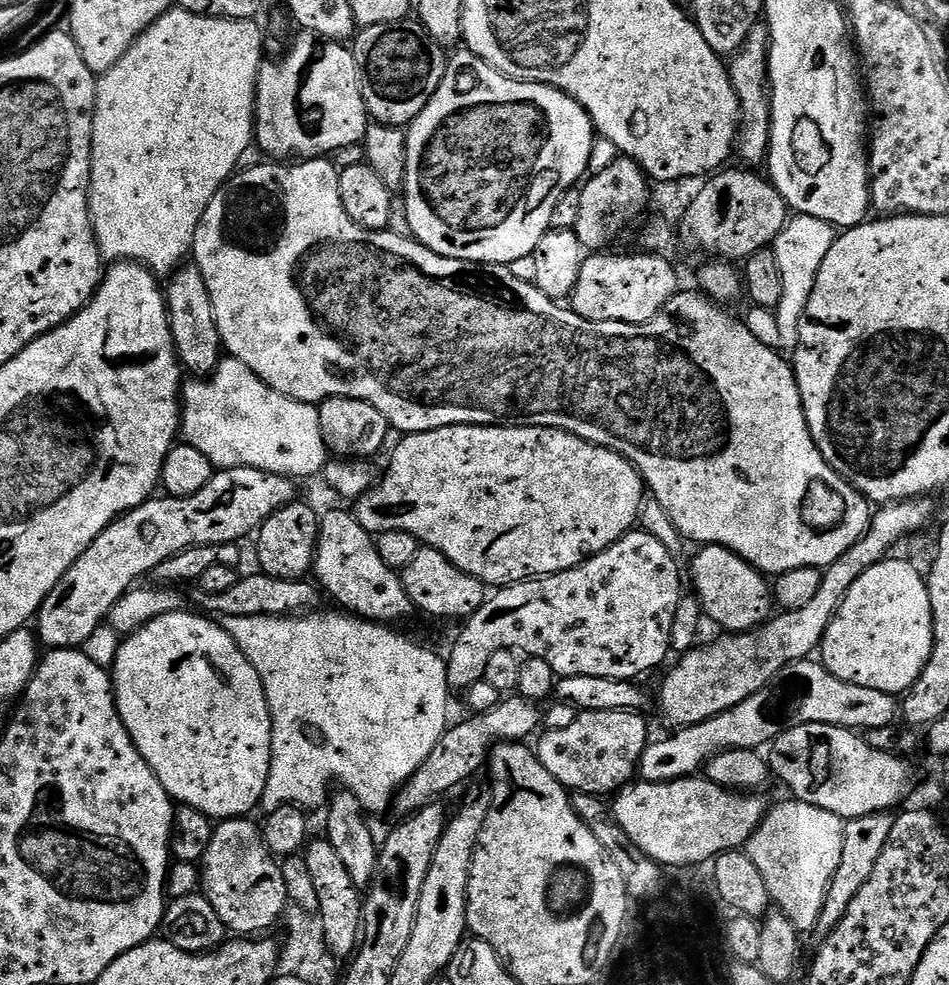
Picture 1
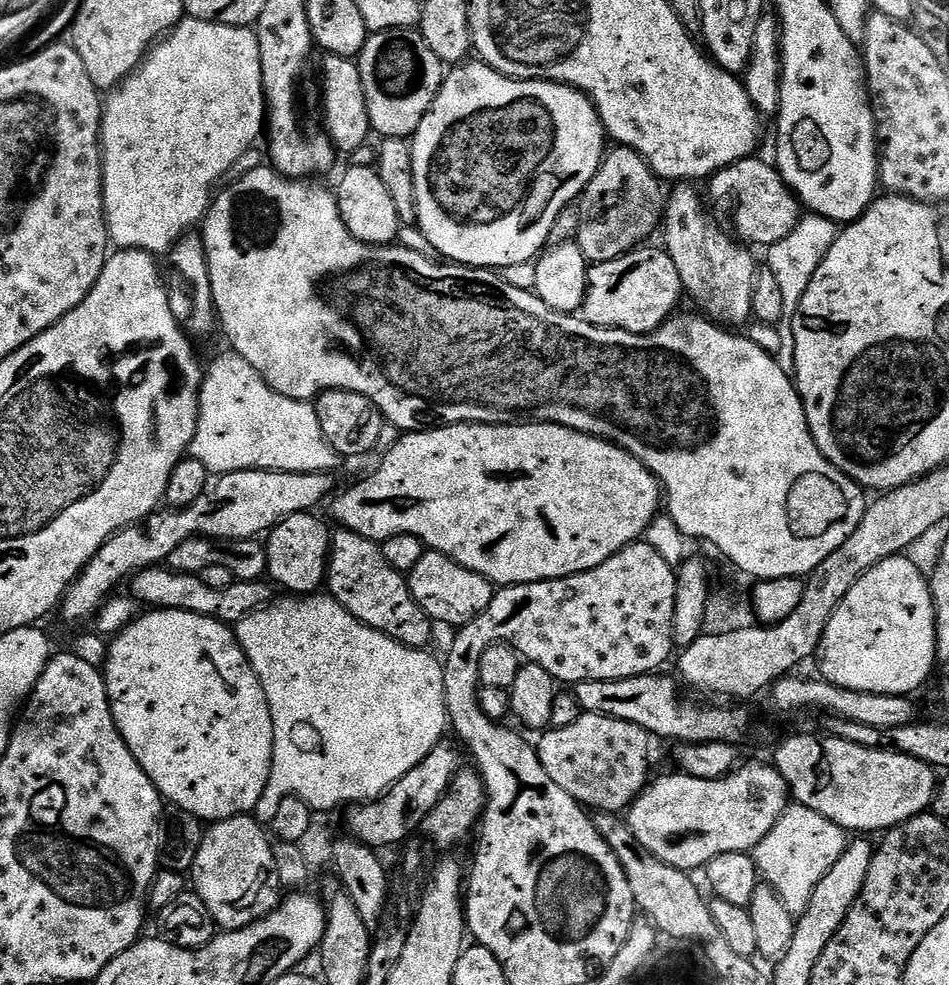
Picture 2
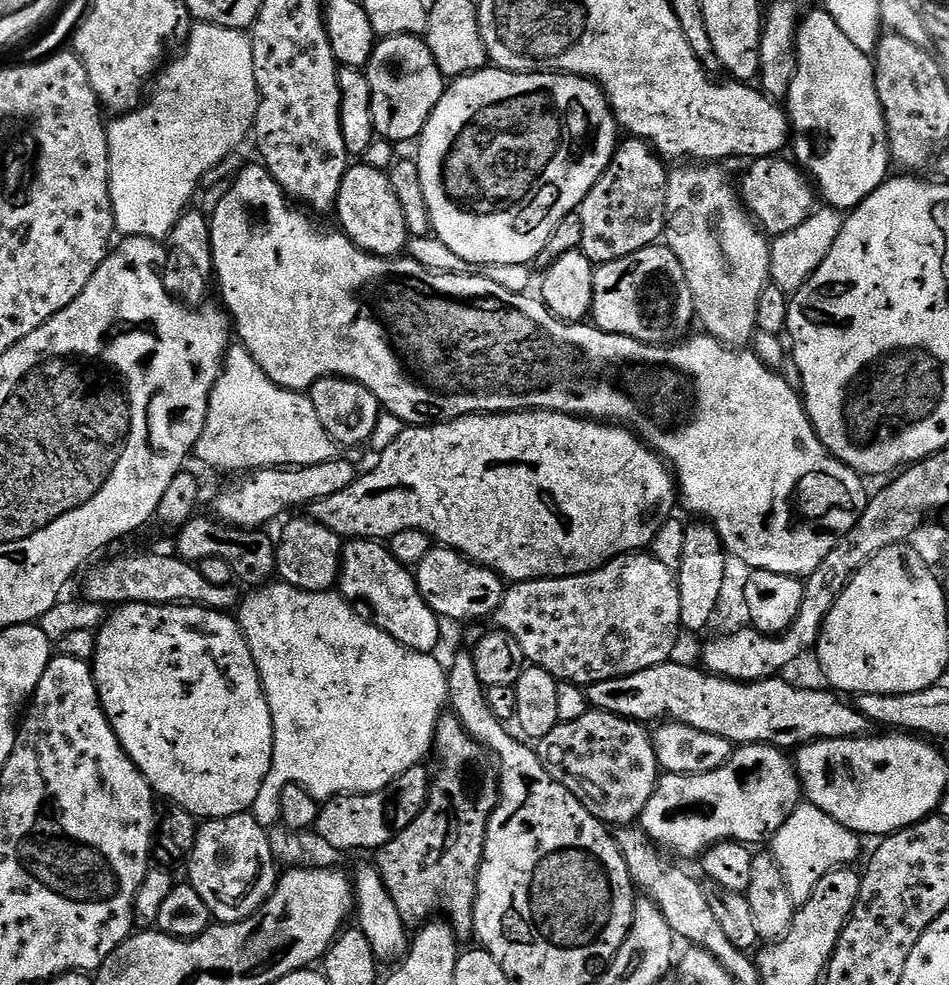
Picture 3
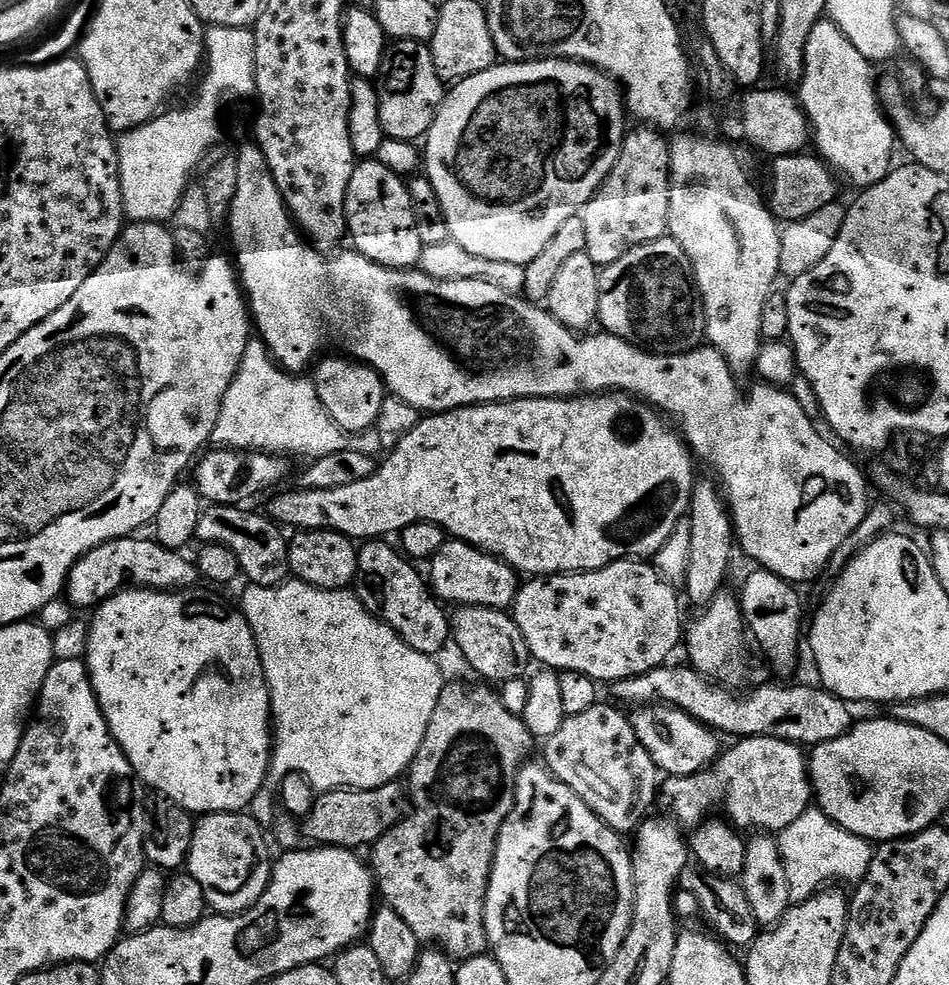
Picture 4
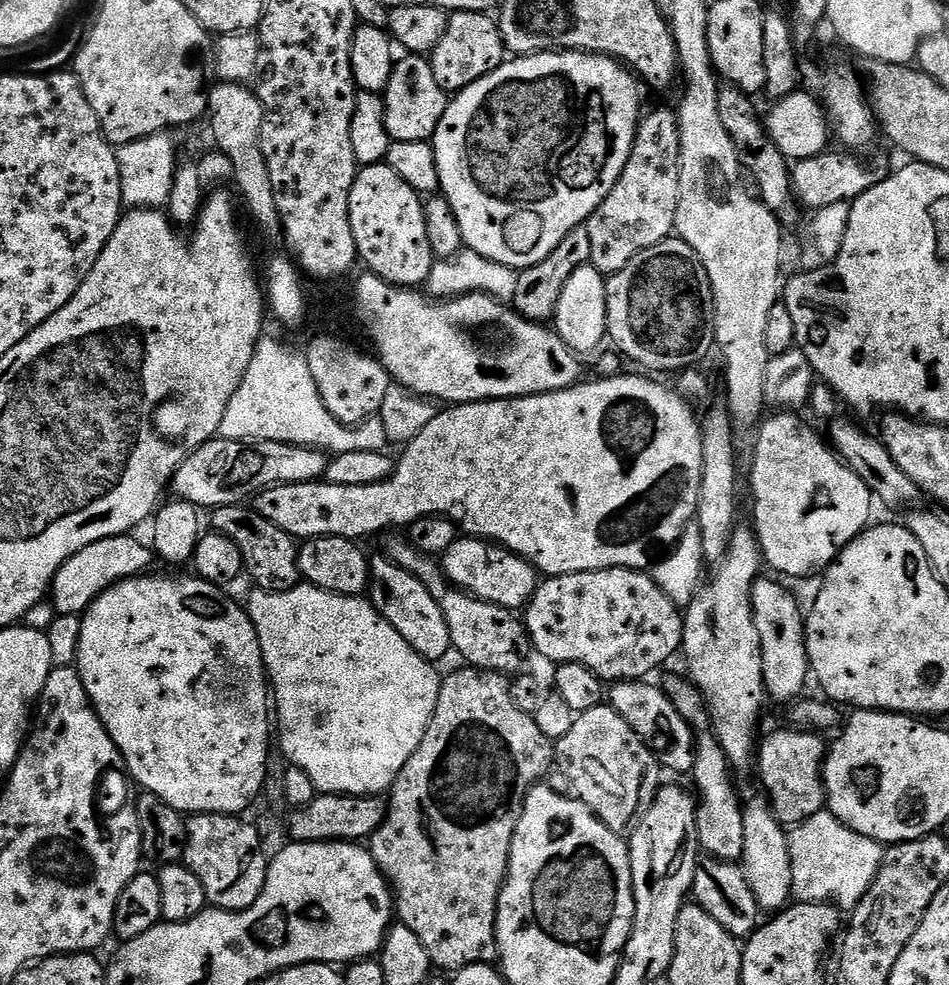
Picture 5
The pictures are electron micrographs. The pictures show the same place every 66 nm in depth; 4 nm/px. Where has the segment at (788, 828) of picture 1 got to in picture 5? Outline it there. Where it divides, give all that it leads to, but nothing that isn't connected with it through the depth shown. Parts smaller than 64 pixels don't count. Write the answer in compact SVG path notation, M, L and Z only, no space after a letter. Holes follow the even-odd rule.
M830 811L819 812L788 832L792 894L801 904L834 904L851 910L870 890L886 851L885 845L850 830Z

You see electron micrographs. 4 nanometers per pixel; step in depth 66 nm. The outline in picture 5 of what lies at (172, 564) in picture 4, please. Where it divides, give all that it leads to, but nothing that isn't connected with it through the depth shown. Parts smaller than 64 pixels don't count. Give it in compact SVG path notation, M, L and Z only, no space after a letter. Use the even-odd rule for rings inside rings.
M125 534L122 536L111 536L102 538L90 546L82 546L78 554L74 554L58 570L58 574L52 580L50 589L50 601L55 609L56 616L80 616L84 611L96 601L97 598L107 588L115 584L121 584L123 580L129 580L132 576L142 576L149 571L148 568L154 561L154 552L140 540L135 540L135 535Z

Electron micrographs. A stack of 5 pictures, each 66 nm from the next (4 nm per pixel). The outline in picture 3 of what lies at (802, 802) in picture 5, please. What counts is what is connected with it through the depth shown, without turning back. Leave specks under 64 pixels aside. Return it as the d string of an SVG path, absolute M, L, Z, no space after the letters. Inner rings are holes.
M742 744L733 751L732 757L718 770L710 770L706 774L683 776L673 772L661 775L656 781L656 789L646 802L646 810L642 810L638 824L644 829L652 843L661 849L669 848L680 856L703 857L707 848L713 848L723 840L736 840L739 844L757 846L771 841L772 836L794 814L794 810L802 803L800 775L796 773L793 757L783 748L772 744Z

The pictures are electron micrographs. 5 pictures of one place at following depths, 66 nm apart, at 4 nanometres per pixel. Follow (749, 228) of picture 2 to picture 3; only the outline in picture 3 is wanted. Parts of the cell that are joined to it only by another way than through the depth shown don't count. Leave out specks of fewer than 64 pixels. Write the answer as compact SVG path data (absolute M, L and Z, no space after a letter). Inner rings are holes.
M783 155L762 156L751 161L748 173L744 176L744 181L739 181L738 191L742 197L742 203L748 209L753 220L769 237L775 238L782 234L790 234L790 230L802 226L806 218L816 211L818 207L818 193L809 177L791 159L783 160Z

